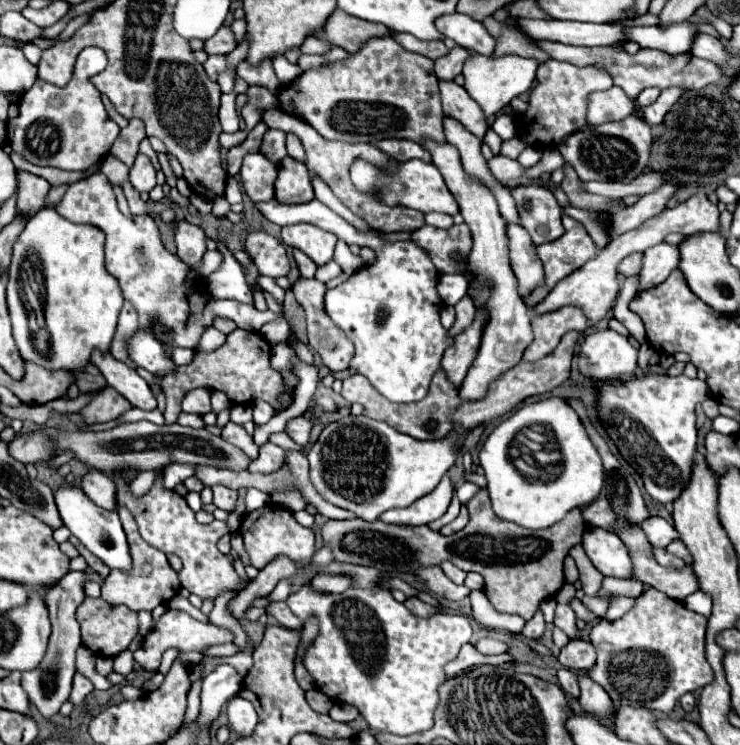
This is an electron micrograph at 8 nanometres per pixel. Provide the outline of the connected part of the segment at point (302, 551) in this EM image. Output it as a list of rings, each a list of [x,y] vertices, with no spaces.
[[[269,504],[267,508],[253,510],[251,514],[247,514],[241,522],[239,534],[245,542],[245,550],[249,554],[251,566],[255,566],[257,570],[263,570],[277,556],[287,556],[297,566],[307,566],[313,558],[313,552],[315,552],[315,534],[313,534],[313,530],[303,528],[293,518],[293,512],[289,512],[285,508],[279,508],[275,504]]]

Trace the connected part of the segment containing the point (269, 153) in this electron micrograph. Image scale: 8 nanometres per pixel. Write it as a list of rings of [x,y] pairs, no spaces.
[[[267,130],[259,152],[265,158],[269,158],[269,162],[273,162],[277,166],[287,156],[287,150],[285,150],[285,132],[281,132],[281,130]]]

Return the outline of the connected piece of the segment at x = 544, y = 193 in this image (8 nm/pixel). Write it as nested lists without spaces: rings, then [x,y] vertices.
[[[517,186],[513,192],[521,226],[529,232],[535,246],[547,244],[563,236],[565,228],[561,224],[561,206],[555,196],[543,186]]]

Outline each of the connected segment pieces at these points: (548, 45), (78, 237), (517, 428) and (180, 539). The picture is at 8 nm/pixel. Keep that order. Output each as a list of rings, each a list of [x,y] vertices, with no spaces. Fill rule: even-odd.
[[[537,42],[545,52],[551,54],[551,58],[569,62],[575,66],[597,66],[599,70],[605,70],[611,74],[615,86],[623,88],[629,98],[637,98],[641,90],[649,86],[659,86],[659,88],[669,88],[669,86],[685,86],[689,90],[701,90],[707,84],[721,82],[721,70],[703,58],[695,58],[691,54],[679,54],[679,56],[669,56],[661,50],[639,50],[635,56],[627,54],[625,50],[619,48],[609,48],[609,46],[597,46],[597,48],[585,48],[585,46],[569,46],[561,42]]]
[[[45,208],[29,218],[25,230],[15,242],[13,260],[9,266],[7,306],[13,322],[13,336],[21,358],[43,366],[45,370],[83,370],[91,362],[91,352],[97,348],[109,352],[117,318],[123,308],[121,288],[117,280],[105,270],[103,262],[105,234],[95,226],[73,224],[57,214],[55,208]],[[21,280],[29,280],[43,290],[43,316],[49,332],[49,354],[41,354],[31,342],[27,310],[21,300]]]
[[[545,398],[545,400],[539,400],[535,404],[529,404],[529,406],[523,406],[521,410],[517,410],[513,416],[509,416],[507,420],[503,420],[491,434],[489,438],[485,440],[485,444],[481,446],[481,452],[479,452],[479,462],[485,470],[485,478],[487,478],[487,490],[489,490],[489,496],[491,496],[491,502],[493,502],[493,510],[499,518],[503,520],[509,520],[509,522],[515,522],[523,528],[531,528],[531,530],[539,530],[539,528],[549,528],[553,526],[555,522],[563,520],[565,514],[573,508],[581,508],[581,506],[587,506],[589,502],[593,502],[601,488],[603,488],[603,464],[601,464],[601,456],[599,452],[595,450],[593,442],[589,440],[581,420],[577,418],[577,412],[561,398]],[[533,424],[541,424],[541,426],[549,426],[555,434],[555,442],[557,442],[557,464],[549,464],[549,466],[539,466],[535,462],[529,462],[521,456],[521,450],[517,454],[515,450],[515,436],[523,430],[523,428],[529,428]]]
[[[113,478],[113,480],[117,486],[117,502],[119,506],[127,506],[133,512],[143,540],[147,540],[151,546],[159,548],[161,552],[165,554],[173,552],[183,560],[183,568],[179,572],[179,580],[183,588],[187,588],[191,594],[197,594],[201,600],[215,600],[221,592],[227,590],[239,592],[247,586],[247,582],[243,582],[237,576],[233,568],[233,560],[217,550],[217,540],[223,534],[229,534],[225,522],[213,520],[207,526],[199,524],[195,520],[195,512],[187,506],[185,498],[181,498],[173,490],[163,490],[163,480],[157,480],[151,492],[139,500],[129,494],[129,482],[121,478]]]

